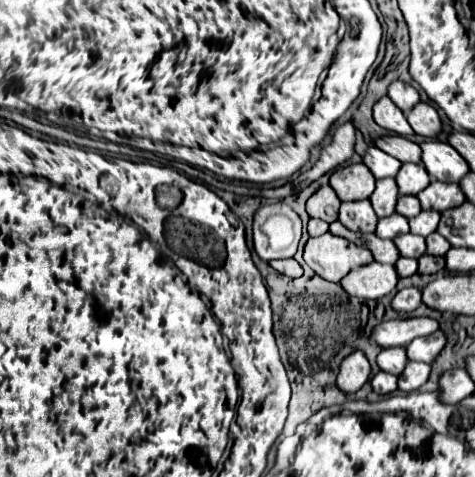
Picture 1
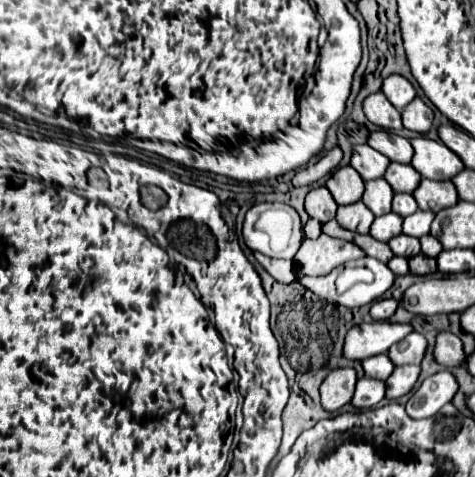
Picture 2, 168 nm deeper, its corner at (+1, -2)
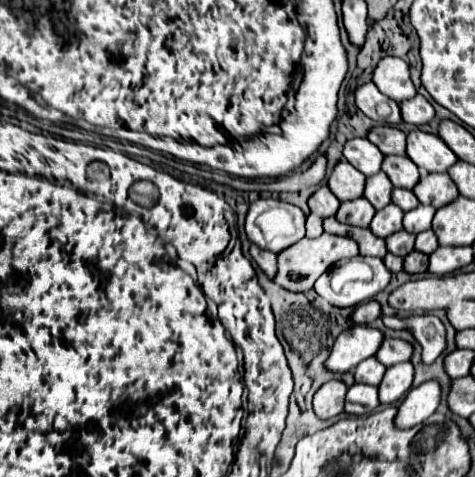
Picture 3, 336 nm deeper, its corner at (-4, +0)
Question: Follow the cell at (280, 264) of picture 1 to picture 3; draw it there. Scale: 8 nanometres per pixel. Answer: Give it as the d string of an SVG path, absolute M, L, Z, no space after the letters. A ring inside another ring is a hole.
M250 245L250 255L252 259L256 261L256 265L268 275L268 277L274 277L274 269L276 269L276 255L272 251L266 251L266 249L260 249L258 245Z

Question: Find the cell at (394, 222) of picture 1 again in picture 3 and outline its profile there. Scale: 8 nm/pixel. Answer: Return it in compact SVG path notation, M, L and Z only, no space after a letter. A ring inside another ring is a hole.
M392 203L386 205L384 209L376 211L376 215L370 223L370 231L382 239L392 235L394 231L400 231L400 229L402 229L402 209L398 209Z

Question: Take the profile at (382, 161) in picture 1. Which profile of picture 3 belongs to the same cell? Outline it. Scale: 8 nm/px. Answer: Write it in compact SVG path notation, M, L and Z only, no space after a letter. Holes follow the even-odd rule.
M350 139L350 141L346 141L342 155L346 157L346 161L350 165L354 165L366 177L378 173L380 165L384 161L384 155L378 153L378 149L374 149L374 145L370 145L368 139Z

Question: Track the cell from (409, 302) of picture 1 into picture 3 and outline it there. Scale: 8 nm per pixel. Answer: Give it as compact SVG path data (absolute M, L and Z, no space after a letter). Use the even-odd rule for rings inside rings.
M368 301L368 303L362 303L358 305L352 313L350 313L350 321L352 323L362 323L362 325L368 325L372 323L374 319L380 317L380 305L376 301Z

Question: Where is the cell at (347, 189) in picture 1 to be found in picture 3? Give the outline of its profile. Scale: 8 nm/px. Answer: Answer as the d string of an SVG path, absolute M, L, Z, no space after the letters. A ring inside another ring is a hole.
M340 159L328 177L328 187L340 201L352 201L362 195L364 181L366 177L358 169L354 169L346 159Z

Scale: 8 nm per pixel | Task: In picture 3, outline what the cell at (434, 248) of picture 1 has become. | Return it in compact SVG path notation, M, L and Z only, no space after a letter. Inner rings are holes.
M432 229L422 231L422 233L416 235L416 245L414 245L416 251L422 251L422 253L430 255L436 247L438 247L438 239L436 239L436 235L434 235Z

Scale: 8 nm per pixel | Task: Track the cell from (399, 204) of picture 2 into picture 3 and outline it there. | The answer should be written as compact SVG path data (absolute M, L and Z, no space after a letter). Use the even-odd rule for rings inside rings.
M394 189L392 191L392 203L398 205L402 211L410 211L418 205L418 199L410 189Z

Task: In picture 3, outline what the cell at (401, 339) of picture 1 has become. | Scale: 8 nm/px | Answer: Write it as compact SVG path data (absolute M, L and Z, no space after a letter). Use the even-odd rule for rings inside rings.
M352 325L336 337L324 367L332 373L352 373L360 361L378 351L380 341L384 341L384 335L378 329L368 325Z

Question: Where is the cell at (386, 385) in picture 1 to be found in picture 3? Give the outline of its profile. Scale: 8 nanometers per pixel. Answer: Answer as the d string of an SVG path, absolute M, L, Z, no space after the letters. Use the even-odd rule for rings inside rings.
M356 383L348 389L346 393L346 407L344 411L348 415L358 415L358 413L372 413L378 407L378 389L370 385Z

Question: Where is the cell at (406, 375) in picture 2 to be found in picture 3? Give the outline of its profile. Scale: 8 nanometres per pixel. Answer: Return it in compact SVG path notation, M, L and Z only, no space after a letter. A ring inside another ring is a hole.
M410 361L388 367L382 383L378 385L380 403L388 405L388 403L398 401L412 387L412 379L414 379L414 367Z

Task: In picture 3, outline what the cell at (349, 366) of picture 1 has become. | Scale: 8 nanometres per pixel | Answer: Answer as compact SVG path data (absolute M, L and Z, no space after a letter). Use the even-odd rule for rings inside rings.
M328 381L322 385L316 395L314 395L314 413L320 419L330 419L336 417L344 411L344 395L346 395L346 385L342 381Z

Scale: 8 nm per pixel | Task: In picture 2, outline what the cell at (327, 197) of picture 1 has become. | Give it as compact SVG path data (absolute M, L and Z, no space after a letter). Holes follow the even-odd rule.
M315 187L305 197L305 211L309 213L309 217L313 217L321 223L327 223L327 221L335 219L337 203L327 187Z

